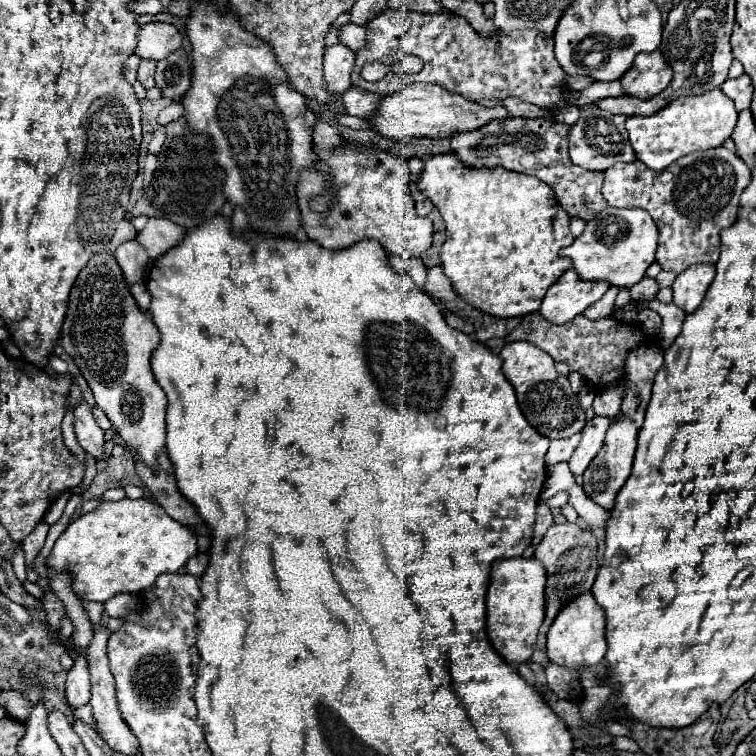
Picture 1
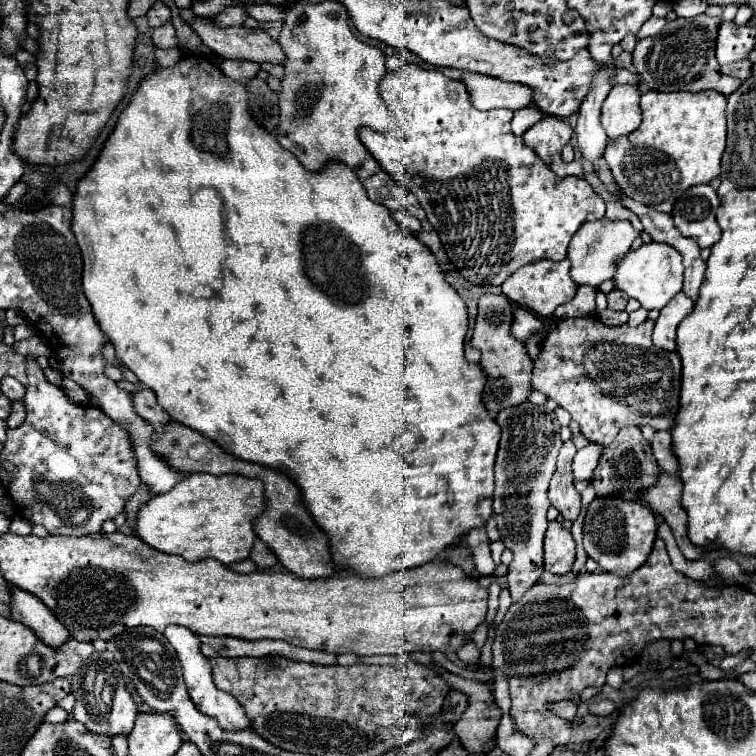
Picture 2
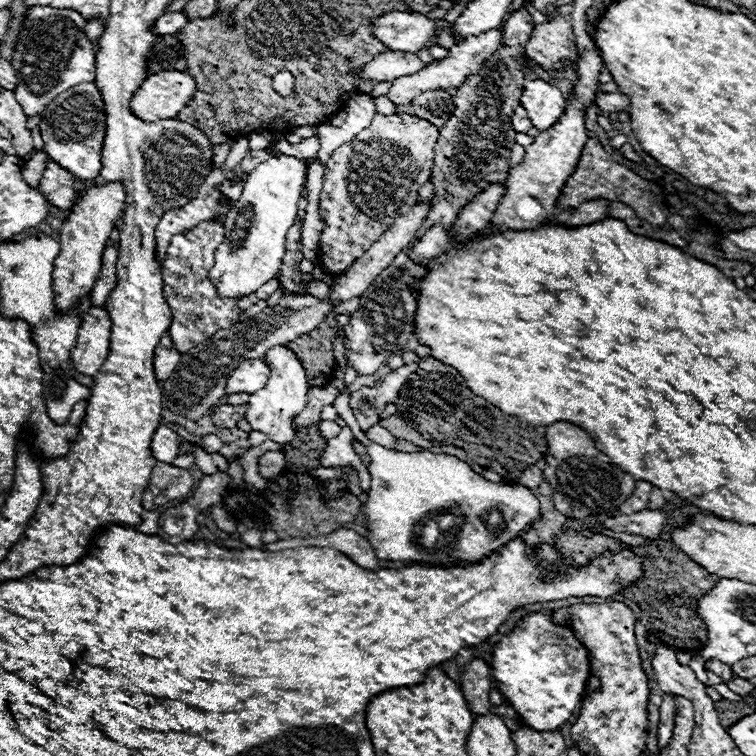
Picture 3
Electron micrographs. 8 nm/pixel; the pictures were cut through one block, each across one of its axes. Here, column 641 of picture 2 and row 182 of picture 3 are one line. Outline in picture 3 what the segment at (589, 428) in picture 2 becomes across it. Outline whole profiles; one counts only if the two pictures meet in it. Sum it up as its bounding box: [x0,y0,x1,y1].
[318,114,438,272]

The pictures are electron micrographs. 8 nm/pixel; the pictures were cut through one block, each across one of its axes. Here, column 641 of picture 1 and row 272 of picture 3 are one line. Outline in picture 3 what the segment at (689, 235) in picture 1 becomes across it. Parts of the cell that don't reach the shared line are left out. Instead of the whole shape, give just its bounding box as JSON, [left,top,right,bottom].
[162,222,240,352]

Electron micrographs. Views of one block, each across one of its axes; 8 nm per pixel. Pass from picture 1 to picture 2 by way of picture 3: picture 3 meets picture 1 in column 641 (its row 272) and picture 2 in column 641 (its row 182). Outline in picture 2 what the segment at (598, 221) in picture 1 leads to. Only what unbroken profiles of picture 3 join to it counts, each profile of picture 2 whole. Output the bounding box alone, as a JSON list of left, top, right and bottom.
[614,242,682,310]

